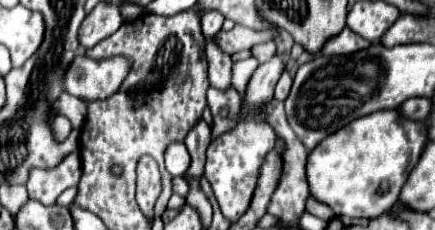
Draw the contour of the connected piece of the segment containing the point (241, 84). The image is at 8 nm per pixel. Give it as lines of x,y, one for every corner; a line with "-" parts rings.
256,58
238,60
232,64
232,84
234,84
234,88
238,88
240,96
244,96
244,88
246,88
246,84
248,84
248,80
256,68
258,68

